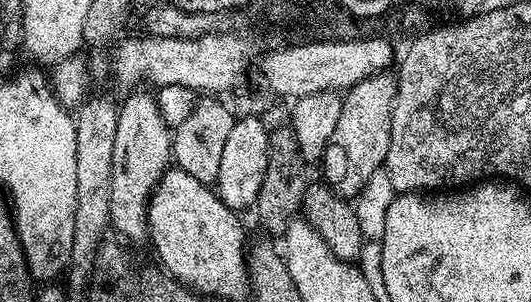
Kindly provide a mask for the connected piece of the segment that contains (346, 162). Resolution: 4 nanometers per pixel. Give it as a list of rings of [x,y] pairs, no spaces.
[[[386,70],[379,74],[371,74],[369,78],[363,78],[361,82],[341,96],[339,122],[335,126],[335,131],[331,133],[323,157],[323,165],[325,164],[324,183],[334,188],[340,196],[356,198],[363,190],[363,186],[367,186],[367,178],[371,178],[371,174],[375,174],[375,170],[379,170],[384,165],[387,158],[387,146],[391,146],[391,114],[396,93],[396,75],[392,71]]]

